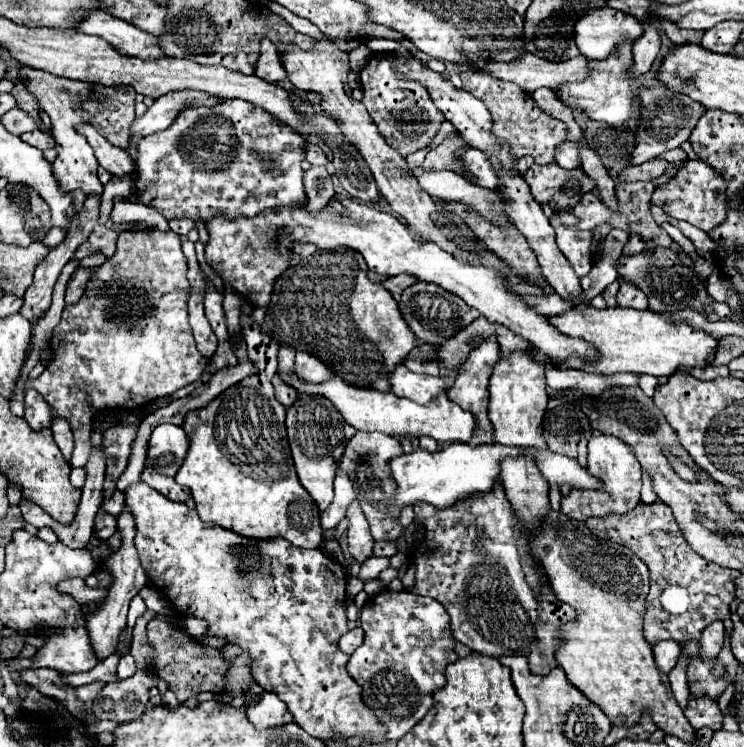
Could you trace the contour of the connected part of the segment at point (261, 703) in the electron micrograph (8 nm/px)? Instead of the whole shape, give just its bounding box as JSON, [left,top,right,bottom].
[244,683,292,731]

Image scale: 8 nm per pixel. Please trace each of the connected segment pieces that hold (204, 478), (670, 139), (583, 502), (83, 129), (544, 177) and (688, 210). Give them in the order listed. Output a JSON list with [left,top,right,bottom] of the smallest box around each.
[[176,325,322,549],[630,87,706,165],[562,435,642,521],[78,123,134,177],[524,165,596,211],[652,159,726,231]]

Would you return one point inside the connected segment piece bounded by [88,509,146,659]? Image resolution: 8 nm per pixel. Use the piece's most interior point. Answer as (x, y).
(106, 623)

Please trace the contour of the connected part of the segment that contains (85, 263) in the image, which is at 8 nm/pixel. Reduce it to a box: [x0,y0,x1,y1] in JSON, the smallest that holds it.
[78,251,108,268]

